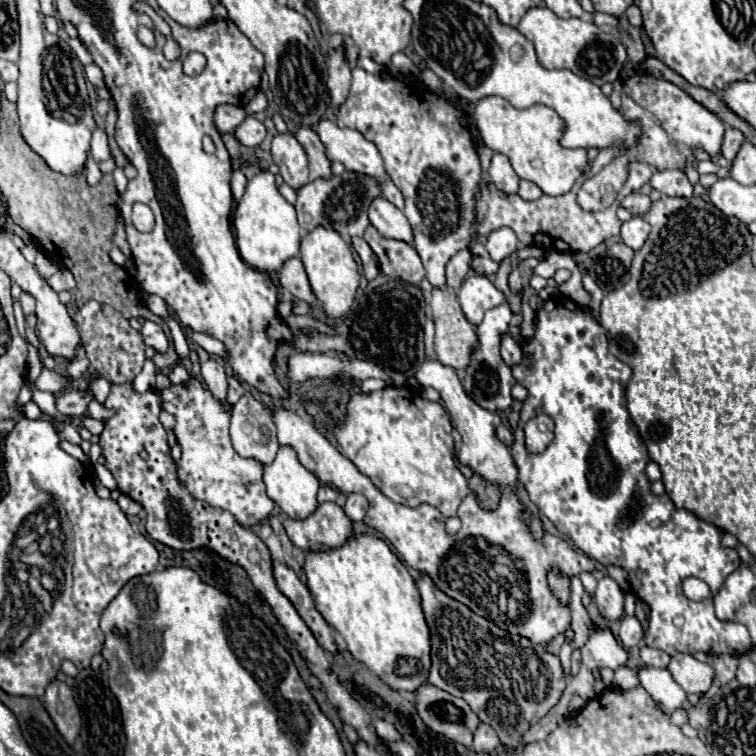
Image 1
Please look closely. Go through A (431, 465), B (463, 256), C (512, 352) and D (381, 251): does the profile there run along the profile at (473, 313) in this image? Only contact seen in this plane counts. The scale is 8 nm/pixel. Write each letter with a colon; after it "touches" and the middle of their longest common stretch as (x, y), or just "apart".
A: apart
B: touches (463, 281)
C: apart
D: apart

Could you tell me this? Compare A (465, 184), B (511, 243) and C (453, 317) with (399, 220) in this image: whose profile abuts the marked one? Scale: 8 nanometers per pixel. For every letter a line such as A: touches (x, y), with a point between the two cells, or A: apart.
A: touches (410, 226)
B: apart
C: apart

